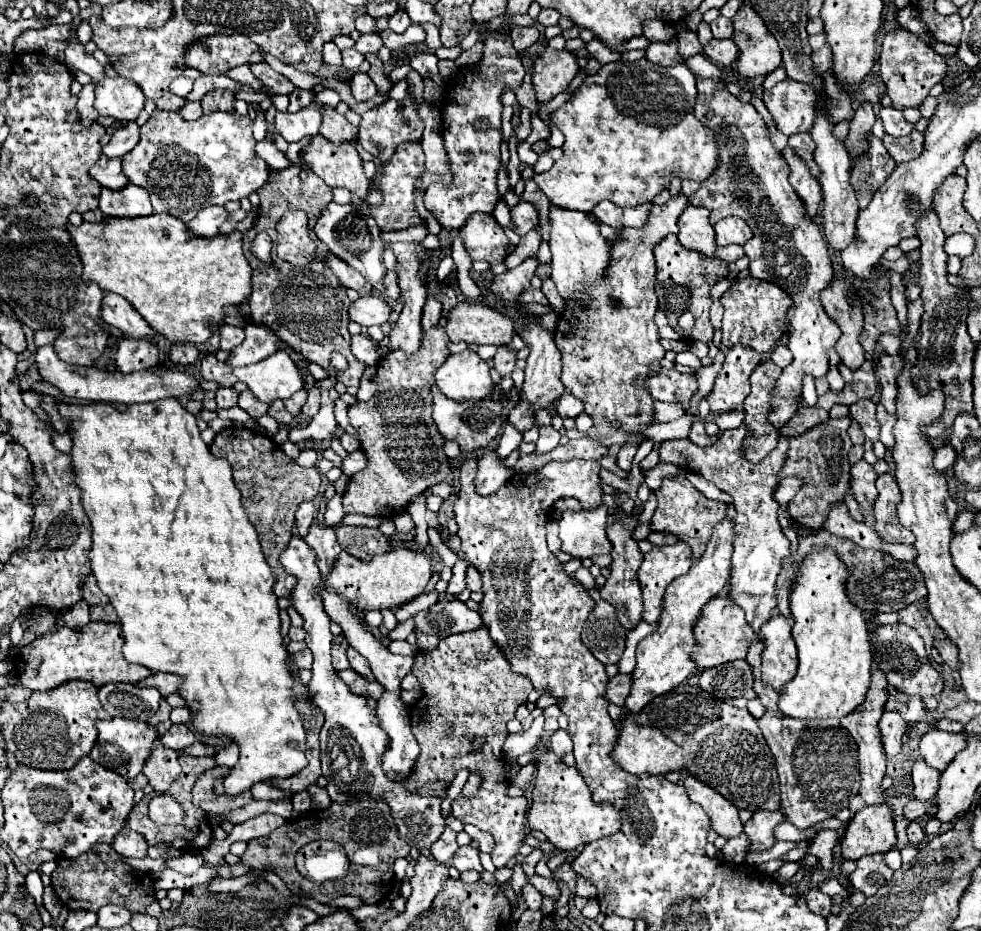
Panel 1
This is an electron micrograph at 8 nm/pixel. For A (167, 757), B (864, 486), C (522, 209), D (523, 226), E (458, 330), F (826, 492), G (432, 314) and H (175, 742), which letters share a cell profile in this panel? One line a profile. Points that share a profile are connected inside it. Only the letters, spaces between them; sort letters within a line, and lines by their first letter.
A
B
C D
E
F
G
H

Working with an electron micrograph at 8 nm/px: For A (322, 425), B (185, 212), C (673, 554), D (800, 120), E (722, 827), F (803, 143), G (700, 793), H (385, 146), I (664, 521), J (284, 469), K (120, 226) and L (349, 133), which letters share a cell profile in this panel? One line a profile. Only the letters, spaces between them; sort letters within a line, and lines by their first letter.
A
B
C
D
E G
F
H
I
J
K
L

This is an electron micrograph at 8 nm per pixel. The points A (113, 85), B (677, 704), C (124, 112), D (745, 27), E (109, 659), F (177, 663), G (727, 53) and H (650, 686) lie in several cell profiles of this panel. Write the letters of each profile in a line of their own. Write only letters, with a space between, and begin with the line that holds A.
A C
B
D
E
F
G
H

